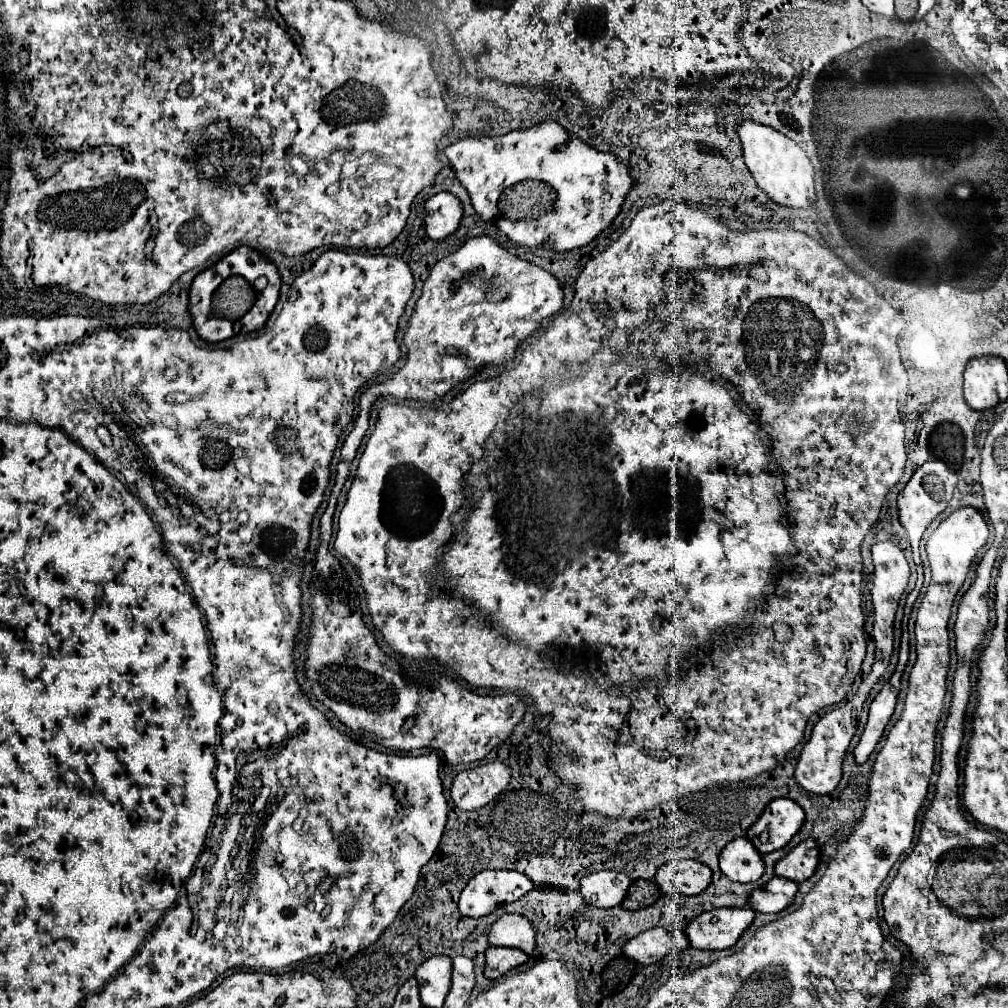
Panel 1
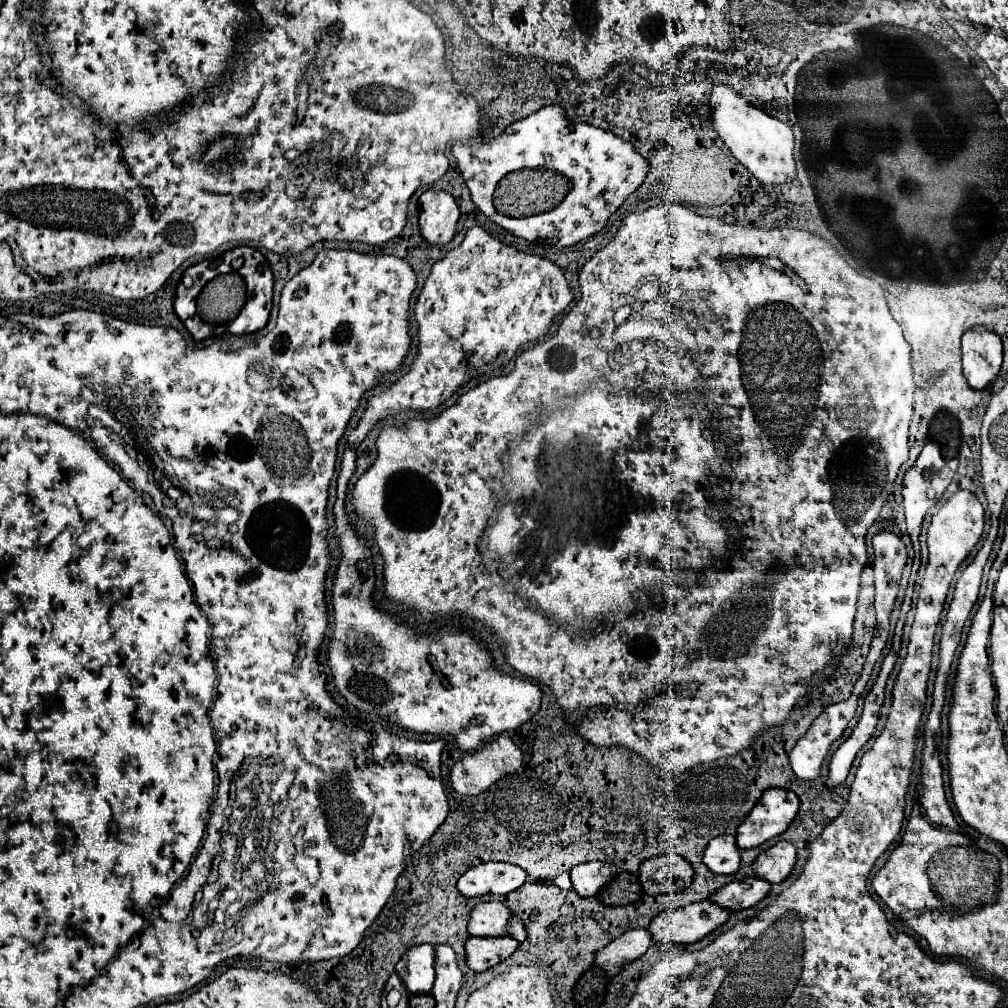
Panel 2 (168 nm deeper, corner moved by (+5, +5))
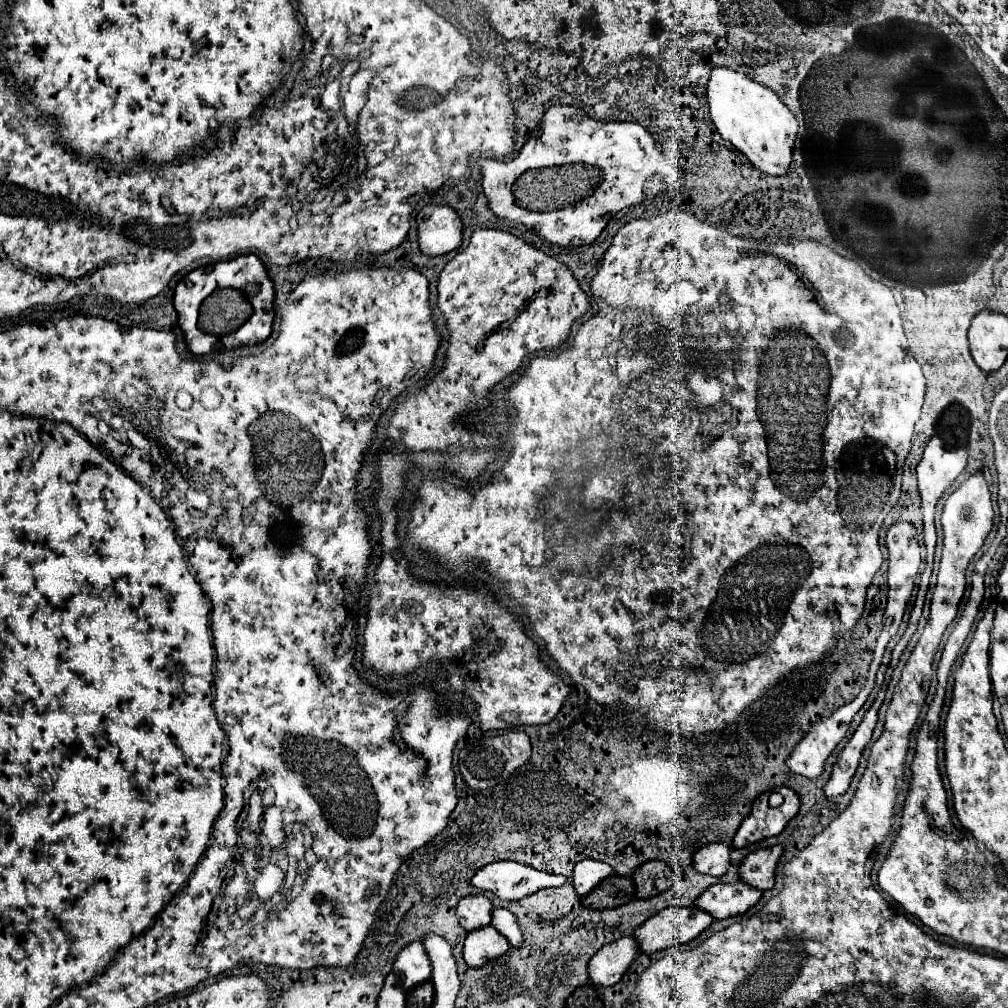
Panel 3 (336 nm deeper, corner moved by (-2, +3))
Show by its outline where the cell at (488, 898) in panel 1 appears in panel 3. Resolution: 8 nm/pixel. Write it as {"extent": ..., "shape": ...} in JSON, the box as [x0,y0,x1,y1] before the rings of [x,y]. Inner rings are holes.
{"extent":[472,862,566,900],"shape":[[[492,862],[472,876],[476,888],[488,890],[500,900],[520,900],[542,888],[554,888],[564,882],[566,876],[546,874],[520,862]]]}

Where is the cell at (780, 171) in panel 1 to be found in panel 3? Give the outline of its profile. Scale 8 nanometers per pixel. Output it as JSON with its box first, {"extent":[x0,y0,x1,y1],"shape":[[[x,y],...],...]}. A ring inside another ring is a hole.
{"extent":[708,68,798,176],"shape":[[[712,68],[708,80],[708,104],[720,136],[732,142],[756,168],[768,176],[782,176],[788,172],[798,122],[772,88],[752,80],[744,72]]]}

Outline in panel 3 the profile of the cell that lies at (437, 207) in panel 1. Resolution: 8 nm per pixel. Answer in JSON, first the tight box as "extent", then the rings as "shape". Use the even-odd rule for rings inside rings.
{"extent":[416,206,462,256],"shape":[[[424,206],[416,216],[416,224],[418,244],[426,256],[442,256],[462,244],[462,222],[448,206]]]}

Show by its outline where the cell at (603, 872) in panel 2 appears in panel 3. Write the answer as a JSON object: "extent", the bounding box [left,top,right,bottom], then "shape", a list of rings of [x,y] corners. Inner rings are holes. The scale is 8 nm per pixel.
{"extent":[572,860,612,898],"shape":[[[582,860],[574,866],[572,884],[576,894],[582,898],[588,892],[592,892],[604,878],[612,874],[612,868],[600,860]]]}

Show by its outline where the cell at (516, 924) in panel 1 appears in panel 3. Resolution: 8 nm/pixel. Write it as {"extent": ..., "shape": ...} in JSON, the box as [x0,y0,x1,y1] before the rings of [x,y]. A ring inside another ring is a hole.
{"extent":[456,894,492,932],"shape":[[[472,894],[460,898],[456,906],[456,916],[460,920],[460,926],[466,932],[472,932],[476,928],[488,926],[492,920],[492,902],[482,894]]]}

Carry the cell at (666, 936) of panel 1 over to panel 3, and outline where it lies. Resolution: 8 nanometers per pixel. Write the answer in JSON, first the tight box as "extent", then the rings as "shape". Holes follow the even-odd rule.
{"extent":[588,936,640,986],"shape":[[[624,936],[616,942],[602,946],[588,962],[588,976],[594,986],[614,986],[628,966],[640,954],[632,936]]]}

